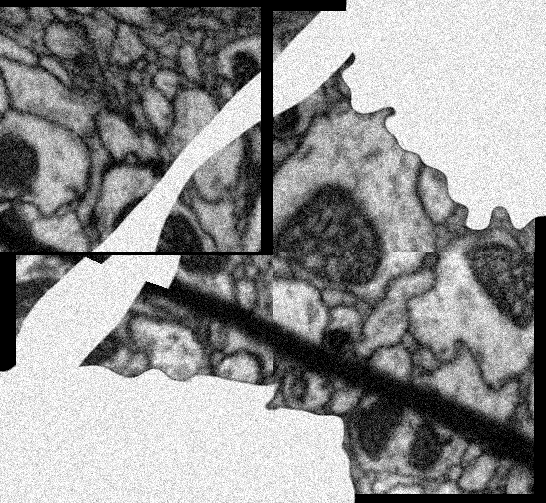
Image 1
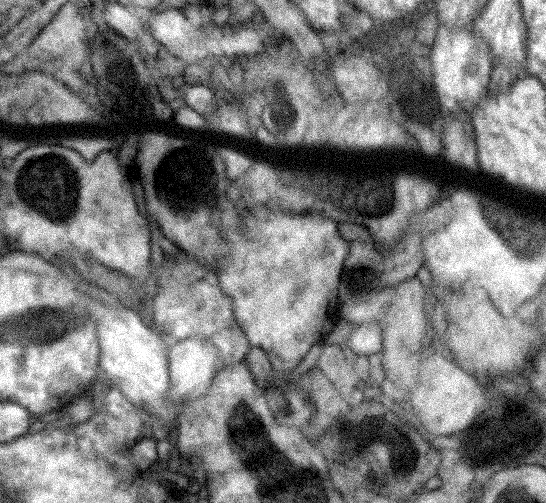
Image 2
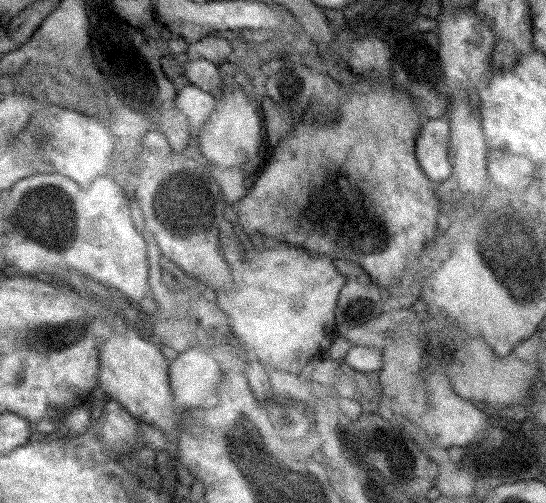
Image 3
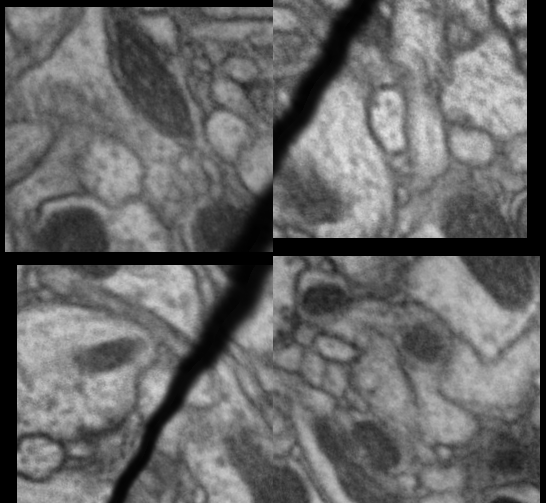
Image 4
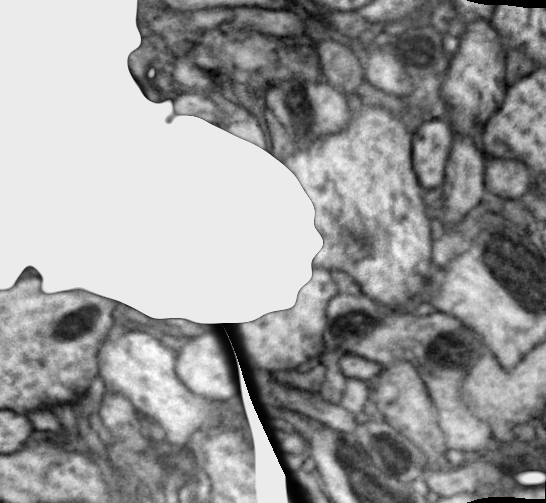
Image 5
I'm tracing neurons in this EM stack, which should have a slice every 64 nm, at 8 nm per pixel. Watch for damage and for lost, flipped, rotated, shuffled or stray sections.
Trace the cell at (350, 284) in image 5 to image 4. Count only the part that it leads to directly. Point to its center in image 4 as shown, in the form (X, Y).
(317, 260)

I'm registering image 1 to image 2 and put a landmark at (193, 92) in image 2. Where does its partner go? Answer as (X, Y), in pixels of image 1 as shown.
(160, 74)

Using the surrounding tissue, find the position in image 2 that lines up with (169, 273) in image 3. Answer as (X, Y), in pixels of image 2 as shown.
(171, 257)

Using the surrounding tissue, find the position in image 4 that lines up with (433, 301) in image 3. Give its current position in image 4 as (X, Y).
(409, 294)

